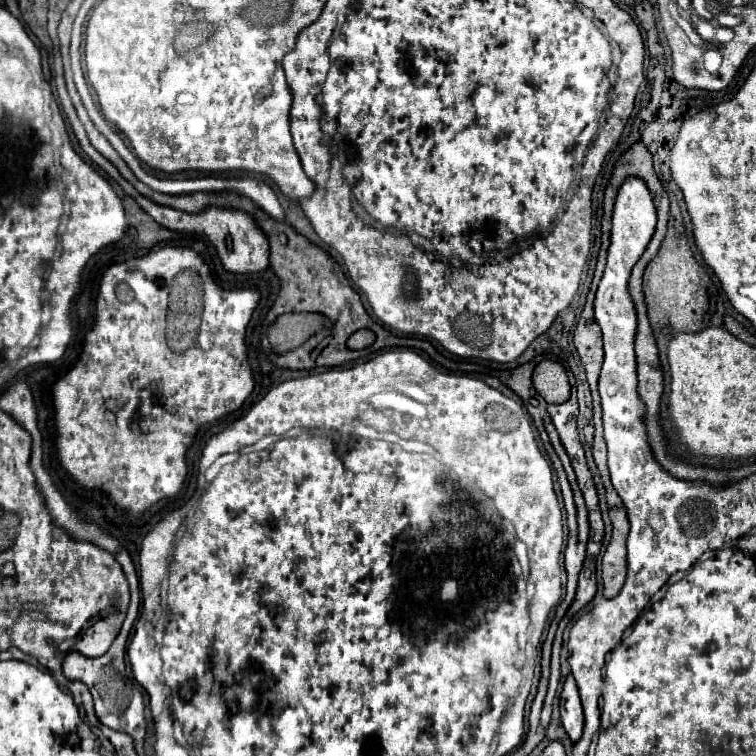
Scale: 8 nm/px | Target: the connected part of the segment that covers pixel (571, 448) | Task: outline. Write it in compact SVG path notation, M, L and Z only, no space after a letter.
M573 396L573 398L569 398L567 402L563 402L559 406L551 406L551 408L547 408L547 412L553 418L553 424L555 424L557 432L559 432L559 438L561 438L561 442L563 442L569 458L571 458L571 464L573 464L573 468L577 472L579 486L581 488L595 488L593 476L591 476L589 466L585 462L583 446L581 446L579 434L577 434L577 422L575 422L575 418L579 414L577 398Z

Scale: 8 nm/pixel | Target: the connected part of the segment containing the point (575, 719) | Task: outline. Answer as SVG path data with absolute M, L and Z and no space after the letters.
M571 674L567 676L563 684L563 692L561 692L561 720L569 738L577 742L583 732L583 708L581 708L579 688Z

